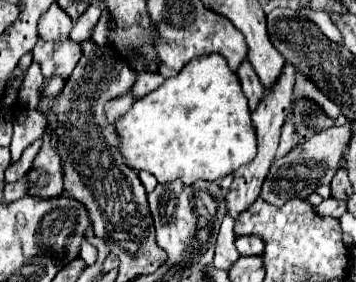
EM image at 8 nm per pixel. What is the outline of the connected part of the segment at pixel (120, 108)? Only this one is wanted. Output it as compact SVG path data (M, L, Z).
M124 95L124 97L118 97L118 99L112 99L108 105L106 105L106 117L108 117L108 123L112 123L116 127L116 121L126 115L126 111L130 109L130 105L134 103L132 95Z

